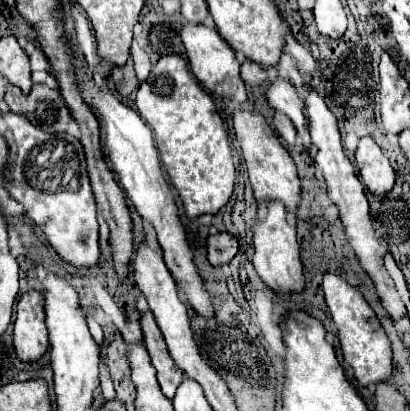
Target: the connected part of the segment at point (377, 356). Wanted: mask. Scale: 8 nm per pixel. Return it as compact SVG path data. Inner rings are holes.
M335 273L323 275L323 291L325 291L325 303L329 307L331 319L337 325L337 335L339 335L343 357L353 367L355 379L359 381L359 385L367 387L371 383L385 381L393 369L391 345L389 345L389 339L381 327L377 315L373 313L373 309L365 301L365 297Z

